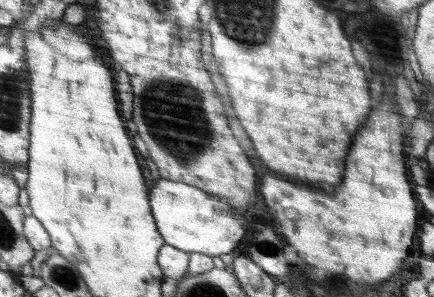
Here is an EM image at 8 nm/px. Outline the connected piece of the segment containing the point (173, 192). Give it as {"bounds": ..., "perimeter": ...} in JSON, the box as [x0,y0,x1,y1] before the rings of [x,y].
{"bounds":[151,178,246,257],"perimeter":[[[162,178],[151,190],[151,199],[159,229],[167,240],[167,244],[180,250],[189,253],[200,252],[211,257],[220,256],[236,248],[236,244],[246,234],[236,208],[223,198],[215,194],[212,196],[200,187]]]}

